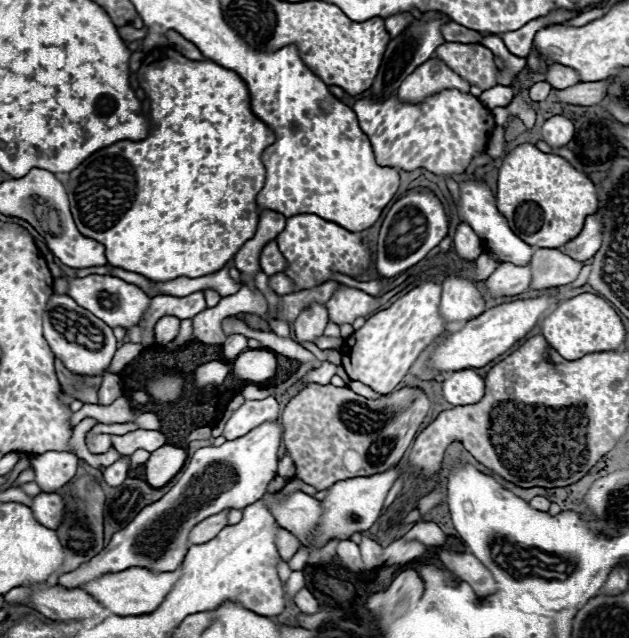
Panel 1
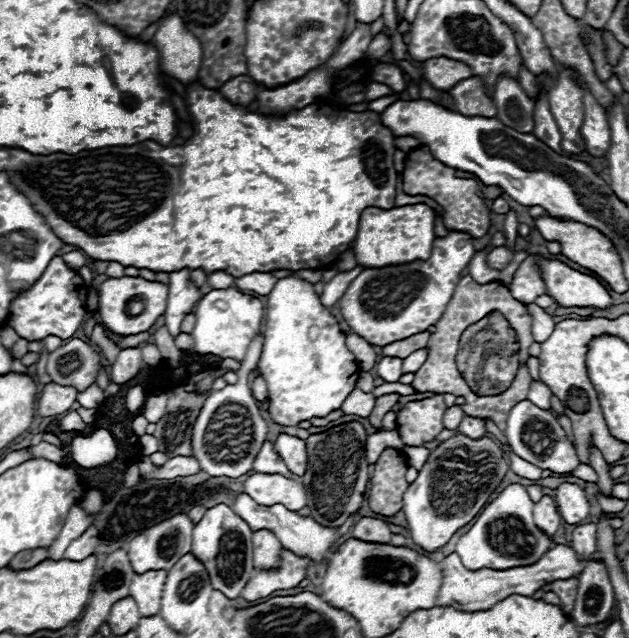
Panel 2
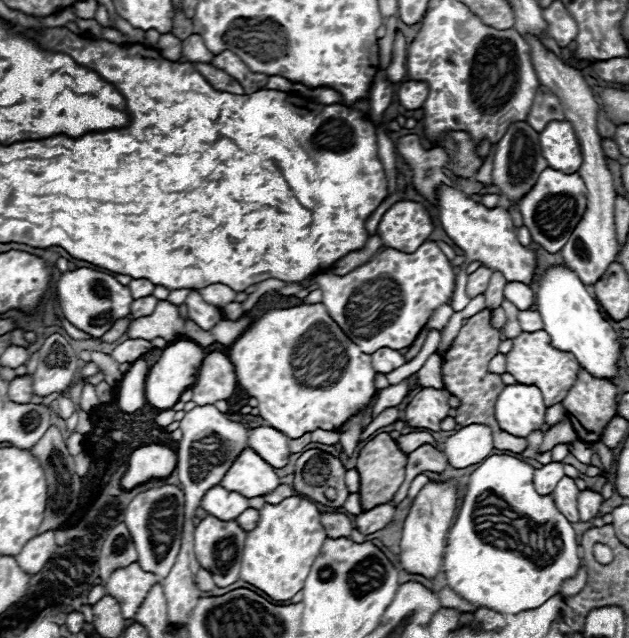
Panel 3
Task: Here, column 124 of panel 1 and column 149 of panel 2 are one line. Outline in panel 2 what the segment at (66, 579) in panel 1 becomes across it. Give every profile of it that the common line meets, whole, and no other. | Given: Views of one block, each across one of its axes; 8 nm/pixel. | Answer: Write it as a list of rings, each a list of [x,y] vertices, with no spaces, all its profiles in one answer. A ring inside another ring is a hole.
[[[176,514],[172,518],[166,518],[150,528],[146,528],[144,532],[140,532],[134,538],[134,542],[130,542],[130,546],[126,546],[134,572],[142,574],[146,570],[170,570],[178,562],[178,558],[182,558],[184,554],[190,552],[192,528],[194,528],[194,522],[188,518],[188,514]]]

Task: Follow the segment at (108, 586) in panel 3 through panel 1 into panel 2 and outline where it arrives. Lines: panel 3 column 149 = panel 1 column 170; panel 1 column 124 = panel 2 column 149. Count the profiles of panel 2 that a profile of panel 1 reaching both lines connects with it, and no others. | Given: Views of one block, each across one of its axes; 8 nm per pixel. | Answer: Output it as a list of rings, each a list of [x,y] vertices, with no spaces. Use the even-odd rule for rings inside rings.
[[[148,570],[144,574],[134,574],[130,582],[130,596],[138,604],[142,616],[158,614],[166,574],[166,570]]]

